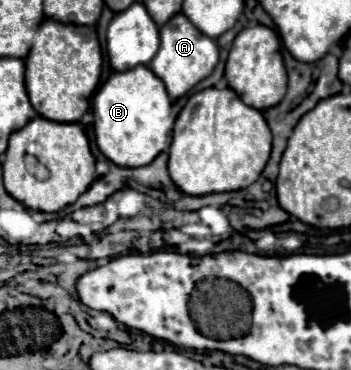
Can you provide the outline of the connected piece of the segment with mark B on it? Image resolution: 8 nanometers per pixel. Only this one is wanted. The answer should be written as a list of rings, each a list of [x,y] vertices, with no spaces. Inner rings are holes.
[[[149,66],[113,72],[93,98],[93,118],[97,146],[117,166],[137,168],[153,162],[165,150],[173,132],[171,98]]]

